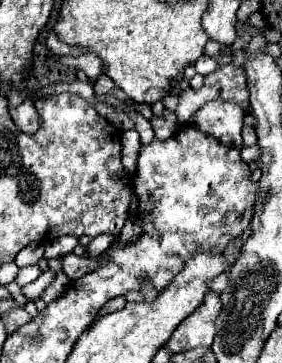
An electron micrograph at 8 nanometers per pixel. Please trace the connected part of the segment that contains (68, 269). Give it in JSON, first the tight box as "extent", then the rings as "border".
{"extent":[62,254,106,280],"border":[[[66,254],[62,256],[62,270],[66,272],[66,276],[70,280],[78,280],[92,270],[96,270],[100,266],[100,262],[106,258],[106,254],[102,258],[91,259],[88,257],[76,256],[76,254]]]}

